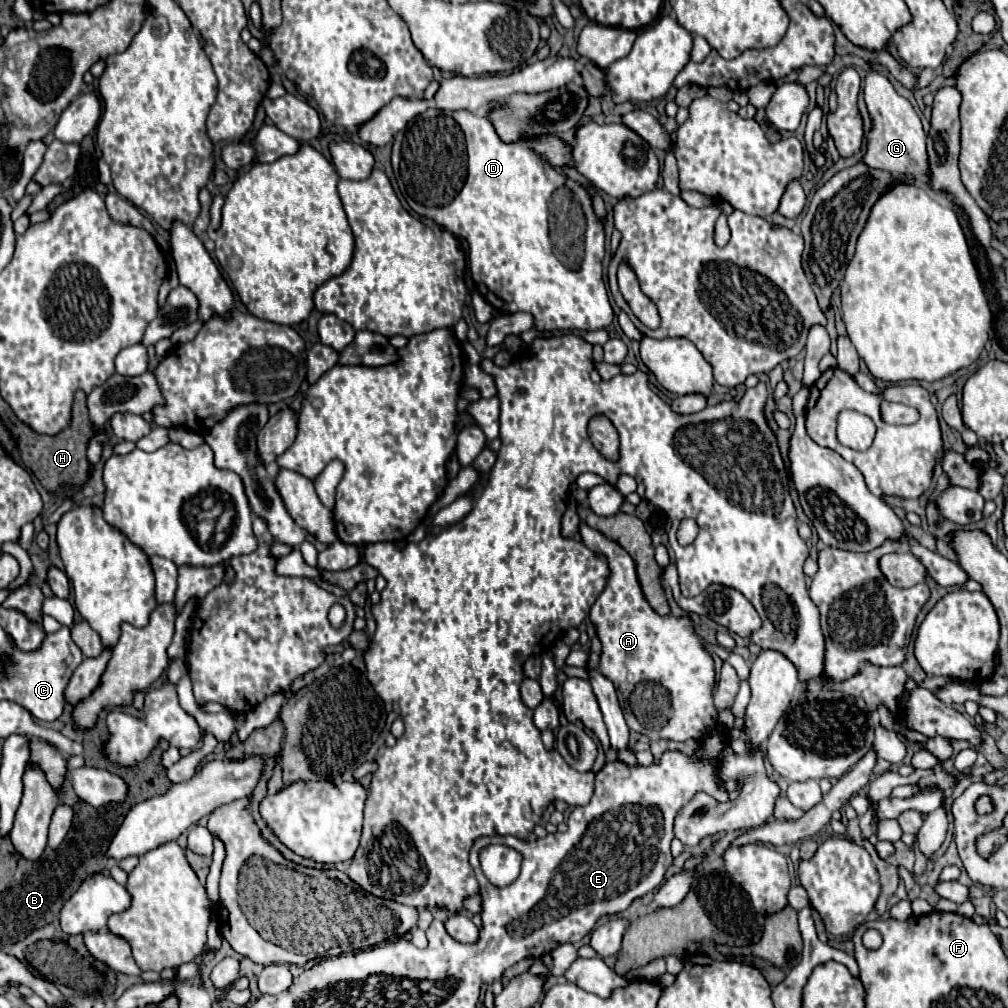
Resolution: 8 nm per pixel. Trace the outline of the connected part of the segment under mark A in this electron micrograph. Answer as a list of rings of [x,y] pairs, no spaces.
[[[580,522],[580,534],[582,542],[590,550],[606,554],[610,564],[608,586],[592,604],[590,620],[602,642],[600,674],[614,684],[630,730],[650,740],[700,740],[718,718],[712,698],[716,672],[712,654],[694,632],[692,618],[656,614],[648,600],[644,600],[630,554],[584,522]]]

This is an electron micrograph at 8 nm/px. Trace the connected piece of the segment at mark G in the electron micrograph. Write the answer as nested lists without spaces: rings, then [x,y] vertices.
[[[868,72],[864,80],[864,100],[868,112],[874,120],[874,130],[868,136],[868,150],[864,162],[870,168],[890,170],[898,174],[908,174],[916,184],[926,186],[930,180],[928,174],[928,158],[926,158],[926,134],[922,130],[922,122],[912,108],[912,104],[902,98],[886,74],[882,72]]]

